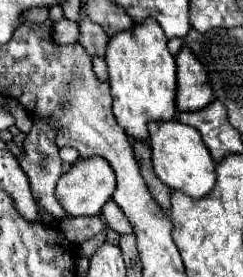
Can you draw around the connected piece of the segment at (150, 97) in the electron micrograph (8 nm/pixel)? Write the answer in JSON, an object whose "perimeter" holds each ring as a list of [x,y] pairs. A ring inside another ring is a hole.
{"perimeter":[[[156,22],[146,26],[134,26],[132,30],[118,32],[108,42],[106,64],[110,72],[110,90],[114,98],[114,116],[124,132],[134,138],[148,142],[148,124],[160,120],[174,120],[176,108],[176,62],[168,52],[166,36]]]}

